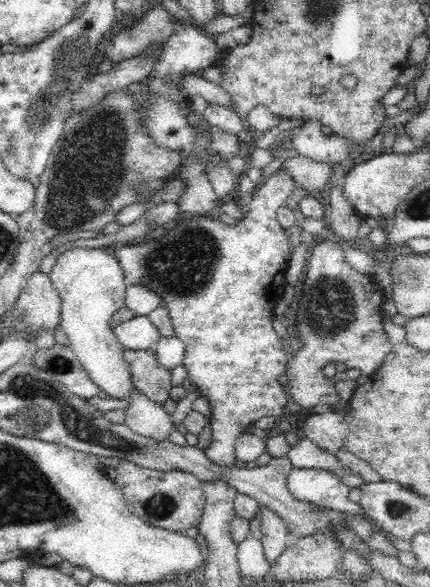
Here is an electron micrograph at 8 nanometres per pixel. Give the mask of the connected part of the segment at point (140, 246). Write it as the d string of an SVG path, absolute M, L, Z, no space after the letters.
M281 168L275 174L270 176L264 184L259 187L259 190L254 193L249 204L250 210L245 213L245 216L236 225L228 226L221 223L219 219L211 219L209 216L188 216L183 215L176 219L176 225L168 228L168 231L151 241L150 239L143 243L132 243L125 247L120 247L114 256L116 261L119 261L120 268L124 271L125 283L130 285L144 285L146 288L156 292L162 298L162 307L168 310L170 319L175 331L175 336L182 341L184 346L183 364L188 372L187 378L190 379L192 385L200 391L201 395L209 398L210 403L210 417L209 417L209 430L212 432L212 441L208 449L204 450L208 458L218 462L218 464L228 464L231 466L236 461L236 439L246 431L246 427L250 424L255 424L258 419L262 417L275 417L278 419L280 414L286 409L286 401L288 401L288 393L284 390L284 386L278 382L278 377L285 373L286 361L288 359L287 350L274 327L272 327L272 315L274 314L274 307L282 306L283 289L285 288L286 273L289 268L289 263L293 255L294 248L290 244L290 239L285 233L285 229L280 226L278 221L277 211L280 207L286 204L288 196L295 190L294 179L291 178L290 172L287 168Z

